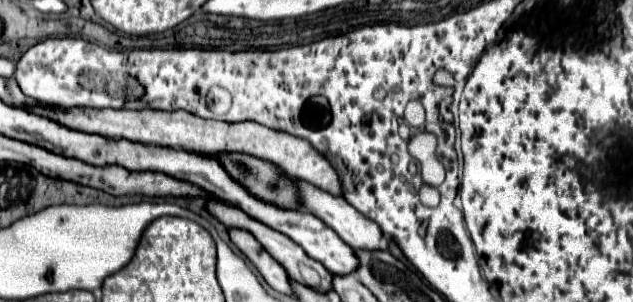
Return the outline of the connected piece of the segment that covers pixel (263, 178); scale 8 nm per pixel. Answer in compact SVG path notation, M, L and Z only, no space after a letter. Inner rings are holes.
M221 153L217 159L225 171L243 187L247 187L255 197L283 209L297 209L299 199L295 187L273 163L241 153Z

